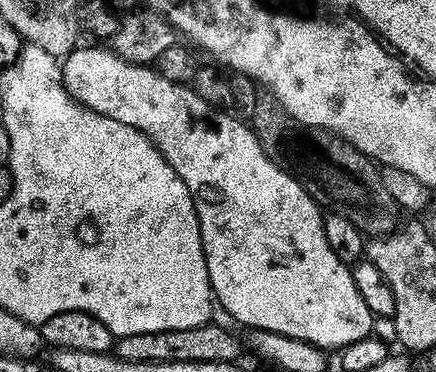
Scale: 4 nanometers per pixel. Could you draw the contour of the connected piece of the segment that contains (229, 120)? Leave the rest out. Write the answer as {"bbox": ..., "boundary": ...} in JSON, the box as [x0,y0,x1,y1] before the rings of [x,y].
{"bbox":[61,45,375,349],"boundary":[[[78,45],[68,55],[64,56],[61,63],[61,78],[65,80],[65,88],[84,107],[98,111],[101,115],[111,117],[115,121],[123,121],[123,125],[131,125],[139,133],[143,133],[153,142],[155,149],[159,149],[159,153],[168,161],[171,169],[175,169],[175,173],[179,173],[183,185],[187,185],[187,193],[193,199],[193,208],[199,221],[201,248],[205,254],[205,268],[209,274],[209,285],[213,288],[216,302],[220,306],[221,303],[225,306],[226,313],[231,318],[246,323],[249,329],[283,333],[289,338],[302,339],[322,349],[330,349],[329,347],[340,349],[360,339],[370,338],[372,331],[369,330],[372,329],[373,323],[375,324],[375,317],[369,312],[367,305],[363,305],[363,299],[359,297],[359,289],[355,289],[352,270],[346,264],[341,263],[339,257],[335,257],[335,253],[331,253],[331,245],[327,245],[327,237],[321,228],[322,212],[313,202],[313,198],[293,180],[292,175],[276,167],[271,161],[271,157],[267,157],[267,153],[259,145],[252,126],[248,122],[240,123],[236,119],[236,117],[238,118],[236,114],[220,107],[213,107],[207,101],[203,101],[203,97],[199,97],[199,93],[194,91],[192,86],[169,81],[167,77],[163,77],[152,66],[135,65],[131,61],[123,61],[123,57],[119,57],[114,51],[109,50],[108,46],[93,46],[97,47]]]}

